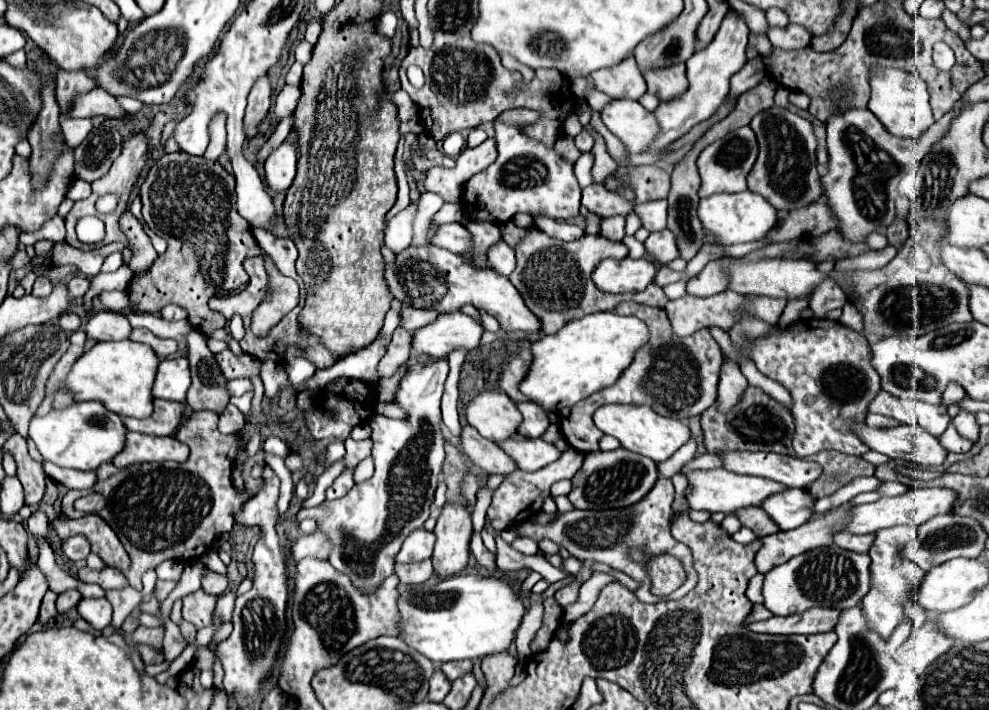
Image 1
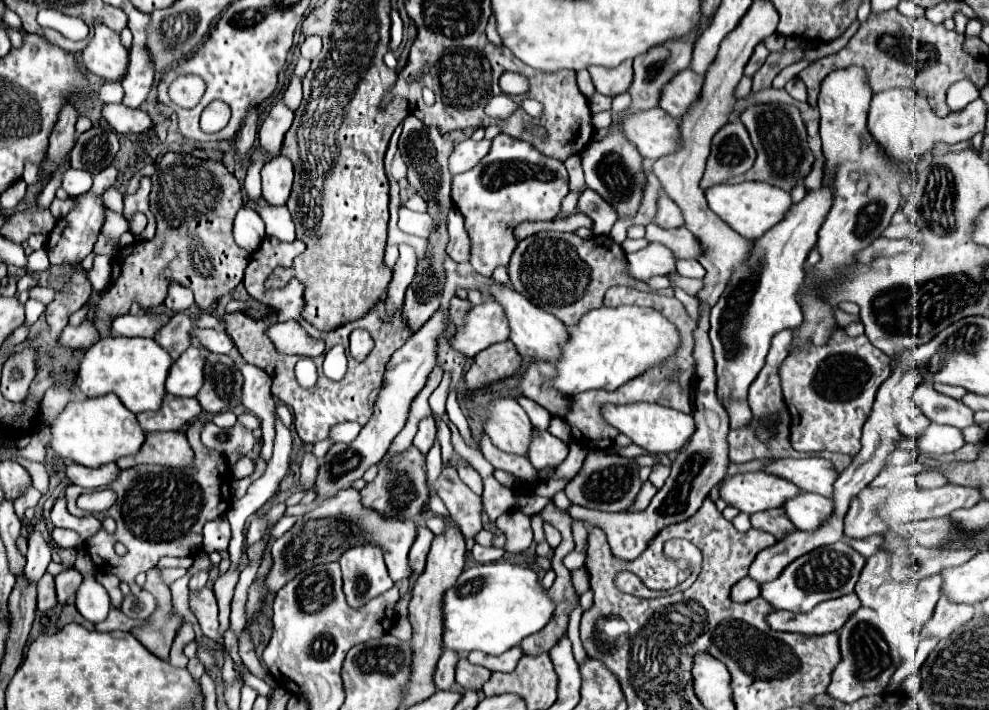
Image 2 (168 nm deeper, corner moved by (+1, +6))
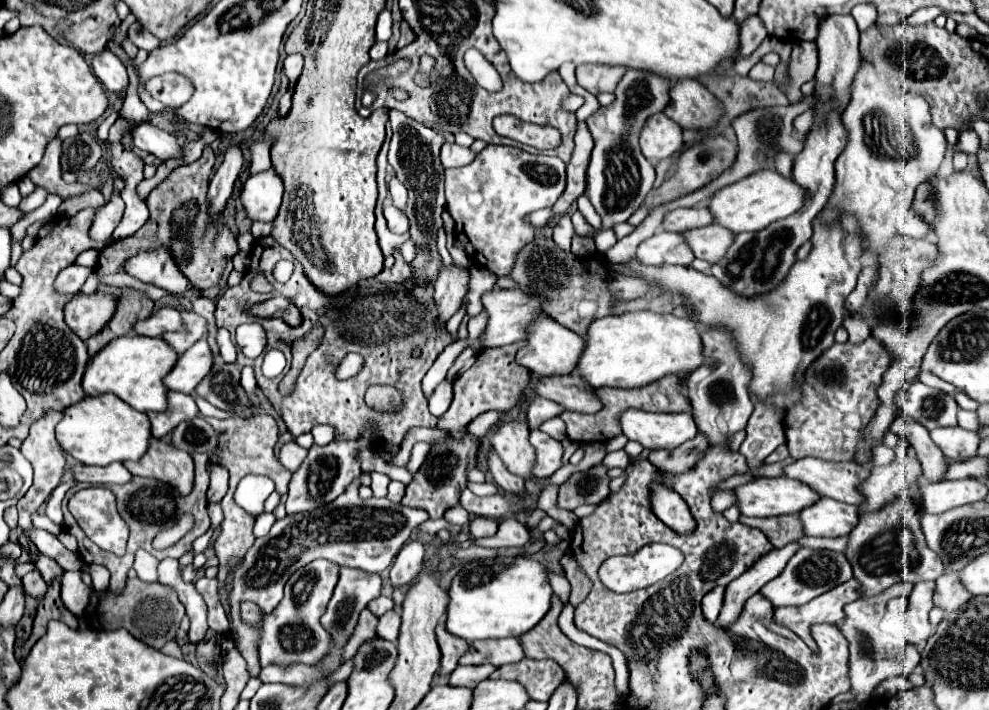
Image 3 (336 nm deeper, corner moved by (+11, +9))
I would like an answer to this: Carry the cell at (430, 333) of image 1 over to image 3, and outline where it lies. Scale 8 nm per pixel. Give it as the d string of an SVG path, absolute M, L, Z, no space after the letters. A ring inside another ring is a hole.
M491 289L481 297L487 325L481 331L481 347L501 347L525 339L523 329L535 313L543 313L539 301L519 293L519 289Z

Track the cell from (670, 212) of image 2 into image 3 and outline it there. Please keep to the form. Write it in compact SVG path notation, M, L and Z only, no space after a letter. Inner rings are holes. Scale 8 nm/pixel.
M691 207L691 209L675 209L675 211L669 211L669 213L663 217L661 229L663 229L663 231L681 233L681 231L687 231L687 229L705 227L705 225L709 225L709 223L713 223L709 209Z

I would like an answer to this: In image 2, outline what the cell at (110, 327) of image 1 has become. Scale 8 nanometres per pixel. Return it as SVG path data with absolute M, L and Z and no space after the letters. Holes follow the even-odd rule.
M125 314L125 316L119 316L119 318L113 320L111 336L145 336L145 338L153 338L167 322L169 322L169 314L159 314L159 316Z

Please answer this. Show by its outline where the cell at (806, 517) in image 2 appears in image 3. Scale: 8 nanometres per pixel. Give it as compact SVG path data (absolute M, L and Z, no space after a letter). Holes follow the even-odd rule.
M819 499L817 503L801 509L797 517L803 525L803 533L815 537L849 535L859 521L859 517L855 517L855 505L831 499Z

